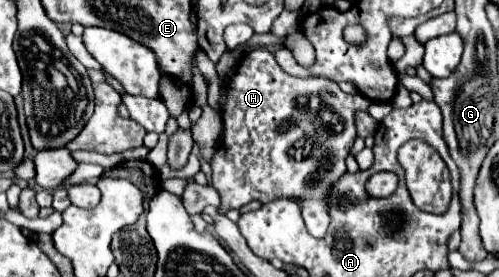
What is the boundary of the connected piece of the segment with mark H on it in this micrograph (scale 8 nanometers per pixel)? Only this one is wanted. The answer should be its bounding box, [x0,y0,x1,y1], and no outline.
[211,47,371,237]

